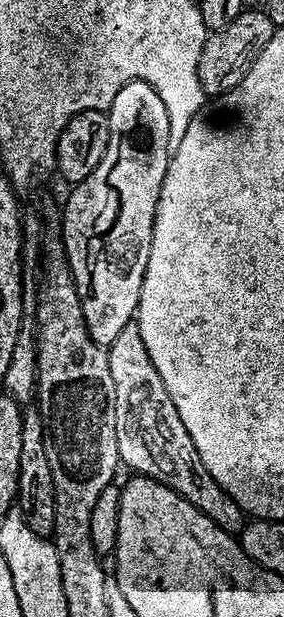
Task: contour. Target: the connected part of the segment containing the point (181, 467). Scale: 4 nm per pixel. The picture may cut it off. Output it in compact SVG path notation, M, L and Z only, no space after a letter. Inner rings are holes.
M138 322L125 325L106 352L109 374L113 376L120 464L124 468L132 467L135 475L144 475L146 479L173 489L185 497L185 501L201 509L213 525L238 536L245 526L245 512L233 497L229 497L229 493L225 493L225 489L221 489L221 485L217 485L217 481L213 481L209 469L205 469L205 461L201 461L201 453L197 453L189 429L185 429L181 422L177 405L173 405L173 397L169 397L161 373L157 373L149 357L149 349L145 349Z

